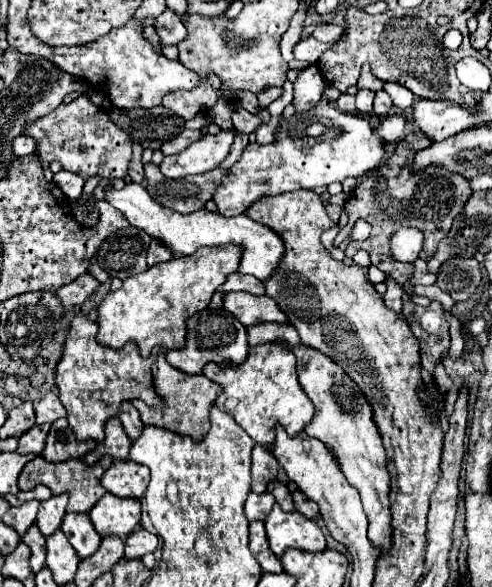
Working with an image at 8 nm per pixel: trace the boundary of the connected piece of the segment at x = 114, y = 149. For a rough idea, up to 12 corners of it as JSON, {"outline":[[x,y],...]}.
{"outline":[[87,95],[27,125],[39,161],[127,179],[129,135]]}

